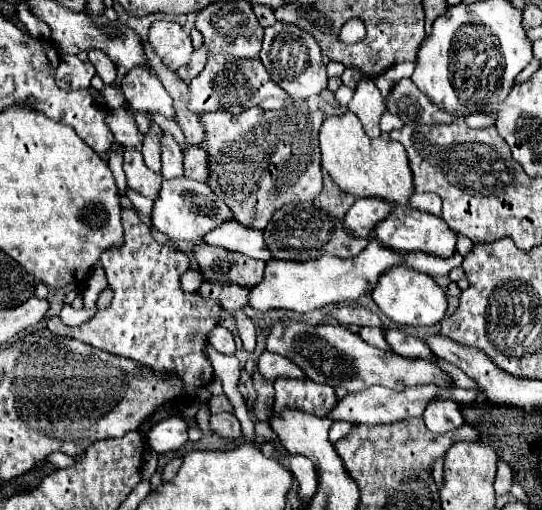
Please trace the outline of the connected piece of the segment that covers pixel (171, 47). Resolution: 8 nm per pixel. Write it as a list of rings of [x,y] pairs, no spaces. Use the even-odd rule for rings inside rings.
[[[172,20],[154,22],[148,30],[148,44],[170,70],[186,66],[194,52],[188,30]]]

